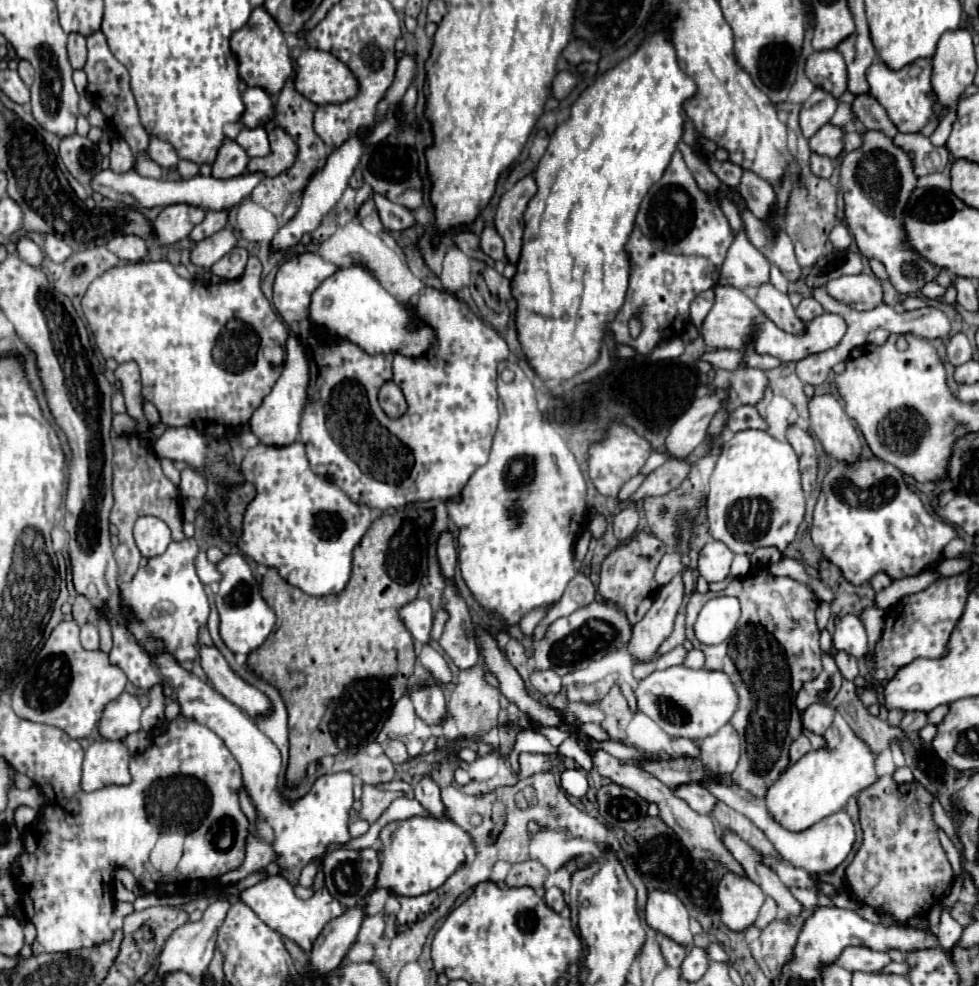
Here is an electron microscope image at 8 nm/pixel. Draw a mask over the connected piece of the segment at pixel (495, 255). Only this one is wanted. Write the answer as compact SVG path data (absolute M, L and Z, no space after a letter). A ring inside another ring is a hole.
M486 227L480 235L480 247L486 255L490 255L492 259L496 261L504 261L506 255L504 255L504 241L502 237L498 235L498 231L494 227Z

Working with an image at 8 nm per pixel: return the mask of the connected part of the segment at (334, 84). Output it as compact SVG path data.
M302 49L300 57L298 57L298 73L296 73L296 89L310 99L316 105L328 105L328 103L344 103L352 97L356 97L360 83L356 79L356 75L340 61L336 59L332 53L320 51L320 49Z

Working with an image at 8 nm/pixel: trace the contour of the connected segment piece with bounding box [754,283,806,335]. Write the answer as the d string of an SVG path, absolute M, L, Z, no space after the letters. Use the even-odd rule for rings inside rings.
M764 283L756 289L754 303L760 307L760 311L772 319L782 331L788 331L792 335L806 333L806 323L798 319L790 299L786 293L780 293L774 285Z

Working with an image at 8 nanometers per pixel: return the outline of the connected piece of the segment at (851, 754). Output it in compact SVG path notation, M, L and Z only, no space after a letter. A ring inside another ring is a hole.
M836 713L834 723L822 737L826 741L824 747L810 751L800 761L792 763L784 775L768 789L768 811L790 831L804 831L826 815L840 811L846 807L850 797L878 781L876 755L868 743L850 729L840 713Z

